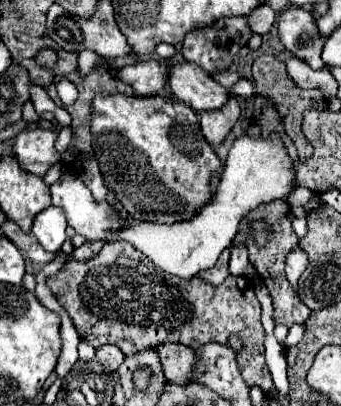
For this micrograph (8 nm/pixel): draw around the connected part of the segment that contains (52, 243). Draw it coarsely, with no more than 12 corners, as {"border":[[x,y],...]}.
{"border":[[47,207],[33,219],[33,235],[49,253],[67,239],[61,207]]}

